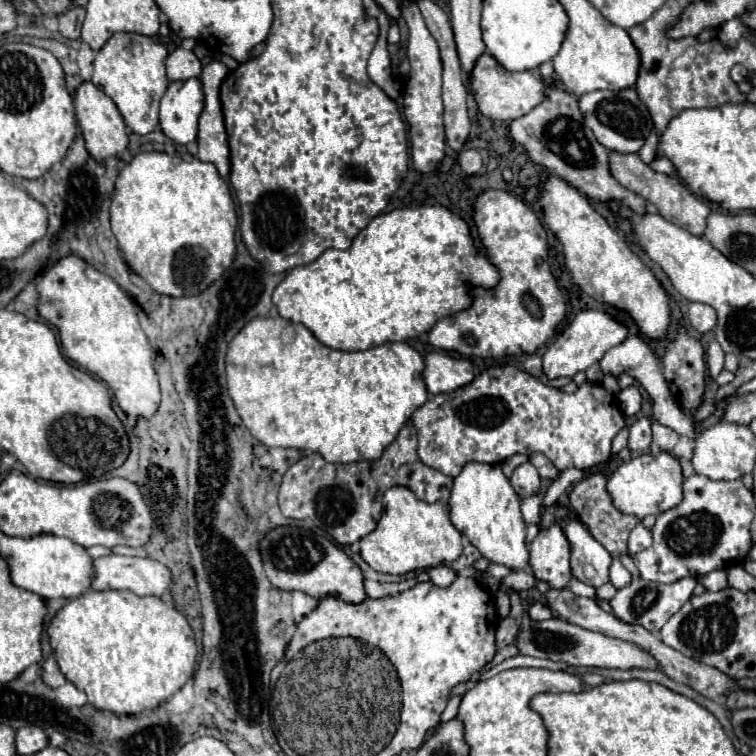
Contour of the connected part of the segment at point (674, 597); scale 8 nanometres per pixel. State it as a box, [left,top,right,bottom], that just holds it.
[610,578,696,632]

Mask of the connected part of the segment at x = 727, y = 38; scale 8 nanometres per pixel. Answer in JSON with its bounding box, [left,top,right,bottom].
[718,16,746,46]

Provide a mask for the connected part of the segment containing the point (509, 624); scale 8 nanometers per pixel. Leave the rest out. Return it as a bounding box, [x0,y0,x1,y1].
[496,590,520,648]

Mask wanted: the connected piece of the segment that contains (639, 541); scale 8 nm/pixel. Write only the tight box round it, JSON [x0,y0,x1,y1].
[628,522,652,556]

